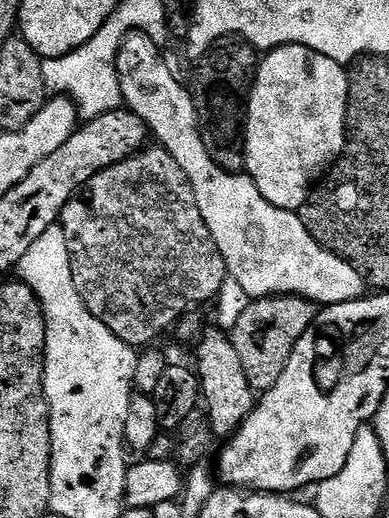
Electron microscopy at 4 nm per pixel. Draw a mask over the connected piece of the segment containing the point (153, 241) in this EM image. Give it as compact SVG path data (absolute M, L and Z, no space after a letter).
M157 144L143 148L122 162L112 164L96 176L92 176L92 180L88 180L86 185L75 194L73 203L63 208L60 225L64 232L64 240L68 240L70 267L74 283L78 289L78 295L81 296L88 308L88 312L92 312L92 316L96 316L96 320L100 320L106 325L117 338L124 340L124 344L135 348L146 348L157 343L154 341L170 325L171 329L183 315L193 311L190 310L193 306L198 306L201 302L213 303L228 277L224 256L220 256L220 248L216 248L216 240L212 240L212 232L208 232L208 224L204 224L204 216L200 216L200 208L196 208L196 196L192 196L192 184L188 184L188 176L184 176L180 164L176 164L176 160L172 160L172 156L168 156L168 152Z

